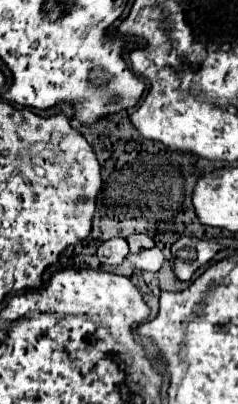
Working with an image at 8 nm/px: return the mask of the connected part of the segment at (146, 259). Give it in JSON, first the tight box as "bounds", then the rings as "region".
{"bounds":[127,248,163,272],"region":[[[159,248],[143,250],[143,254],[129,254],[127,260],[131,260],[139,270],[157,272],[163,266],[163,252]]]}

